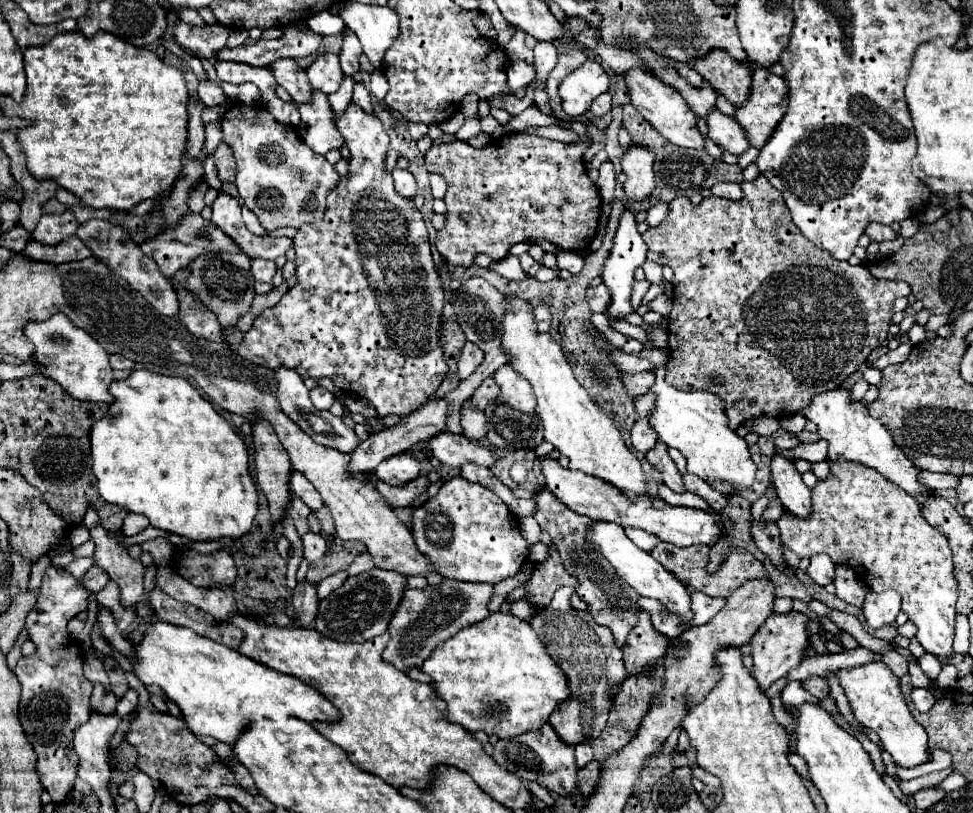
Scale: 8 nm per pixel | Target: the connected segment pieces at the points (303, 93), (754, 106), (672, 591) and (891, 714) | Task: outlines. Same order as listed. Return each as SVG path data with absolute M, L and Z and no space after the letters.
M279 59L279 61L271 63L271 71L273 71L273 77L279 81L279 85L291 93L295 103L311 101L313 89L309 85L307 73L303 69L299 69L293 59Z
M757 67L753 71L751 97L743 107L737 107L735 113L735 121L743 125L751 145L761 149L775 131L775 125L783 119L785 111L787 111L785 79L771 73L765 67Z
M595 521L587 533L587 541L595 543L601 547L601 555L613 565L615 571L619 571L619 575L633 587L637 589L641 595L647 597L655 597L659 599L669 613L677 613L681 619L691 619L691 599L689 599L689 591L685 585L681 585L681 581L675 579L673 573L669 573L661 563L657 563L649 553L645 553L643 549L639 549L623 531L621 525L617 523L607 523L607 521Z
M873 661L873 663L861 665L861 667L853 667L853 669L839 669L837 679L851 703L851 711L853 711L855 719L879 735L885 751L893 757L893 761L899 767L913 769L913 767L919 767L919 765L931 761L927 733L913 719L907 699L901 693L899 679L889 671L889 667L885 663Z

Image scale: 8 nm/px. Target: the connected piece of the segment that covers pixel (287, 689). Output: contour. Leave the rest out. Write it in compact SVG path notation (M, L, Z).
M153 621L135 651L139 663L133 665L133 673L143 683L161 687L167 697L177 703L187 727L195 735L209 735L227 745L235 745L243 729L259 717L280 717L284 721L301 719L307 723L335 723L341 719L335 705L311 685L263 667L235 649L199 637L187 627Z

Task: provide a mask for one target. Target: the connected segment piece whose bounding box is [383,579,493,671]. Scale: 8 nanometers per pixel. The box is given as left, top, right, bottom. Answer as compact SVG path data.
M443 579L437 587L425 587L425 589L407 587L403 593L403 601L399 603L399 609L395 611L395 617L391 617L391 625L387 629L391 639L383 651L383 661L387 661L389 665L393 665L399 671L407 671L407 669L423 665L423 661L427 657L431 657L431 653L437 649L437 645L441 645L449 637L453 637L463 627L475 625L475 623L483 621L485 617L489 617L487 603L491 599L491 593L493 593L493 587L487 583L459 583L459 581L451 581L451 579Z

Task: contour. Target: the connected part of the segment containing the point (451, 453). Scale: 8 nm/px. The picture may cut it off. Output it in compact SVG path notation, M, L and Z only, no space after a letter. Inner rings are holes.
M439 433L429 439L431 443L431 453L435 459L439 459L445 465L461 467L465 463L475 463L481 467L491 467L499 457L493 449L483 447L475 441L469 441L463 435L453 435L453 433Z

